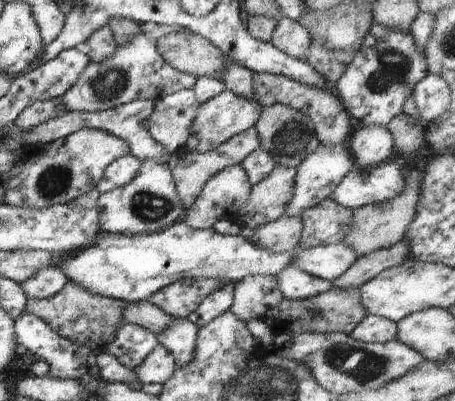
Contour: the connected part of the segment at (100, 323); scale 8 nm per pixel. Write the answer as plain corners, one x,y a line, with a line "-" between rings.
68,281
50,298
28,299
26,311
46,321
57,335
90,347
97,355
105,352
105,344
114,339
118,327
123,325
122,311
127,304
123,300
93,295
79,284

